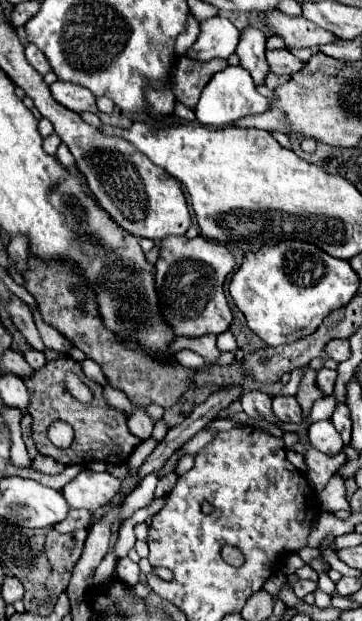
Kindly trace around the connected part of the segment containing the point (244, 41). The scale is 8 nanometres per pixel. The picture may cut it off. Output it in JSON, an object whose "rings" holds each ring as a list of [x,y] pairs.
{"rings":[[[247,27],[241,33],[241,41],[237,45],[237,55],[241,59],[241,67],[247,69],[255,81],[255,85],[263,85],[269,73],[269,65],[265,61],[265,35],[257,27]]]}

